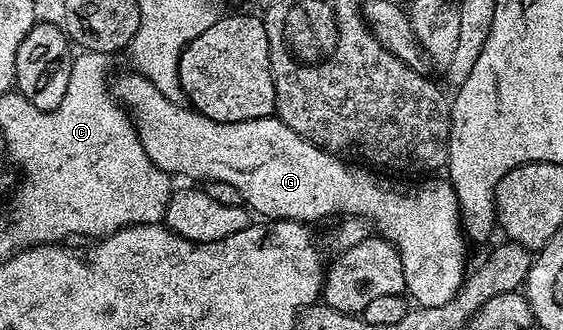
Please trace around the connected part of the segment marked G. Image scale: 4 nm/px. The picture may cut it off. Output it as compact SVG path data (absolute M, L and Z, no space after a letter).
M129 73L130 75L122 75L118 80L113 80L112 94L126 108L131 119L134 120L134 127L138 130L140 137L140 145L144 145L144 153L148 153L148 157L167 176L187 175L187 180L198 181L194 179L202 179L201 181L209 181L212 183L223 183L224 185L232 185L232 189L236 189L242 195L242 202L251 212L259 211L259 216L271 219L294 219L298 223L307 225L313 224L313 219L326 219L329 215L338 214L338 217L358 216L361 219L367 219L381 238L387 239L393 247L398 248L400 253L400 261L404 265L404 281L406 282L405 294L409 296L419 307L439 307L444 305L448 300L453 299L454 294L462 288L462 281L468 274L468 266L466 267L466 246L468 240L462 229L462 213L458 210L458 198L454 192L454 187L445 178L434 179L438 177L426 177L419 187L393 187L386 179L381 179L377 170L371 169L366 165L359 165L354 161L347 161L345 158L333 155L331 151L326 151L322 147L317 147L314 143L310 143L304 137L300 137L292 129L288 129L288 125L284 125L281 119L271 117L269 119L253 119L252 121L240 121L239 123L217 123L208 117L204 117L200 112L194 110L189 105L183 105L181 102L175 101L171 96L160 93L156 89L156 85L152 85L152 81L145 79L143 75L137 73Z

